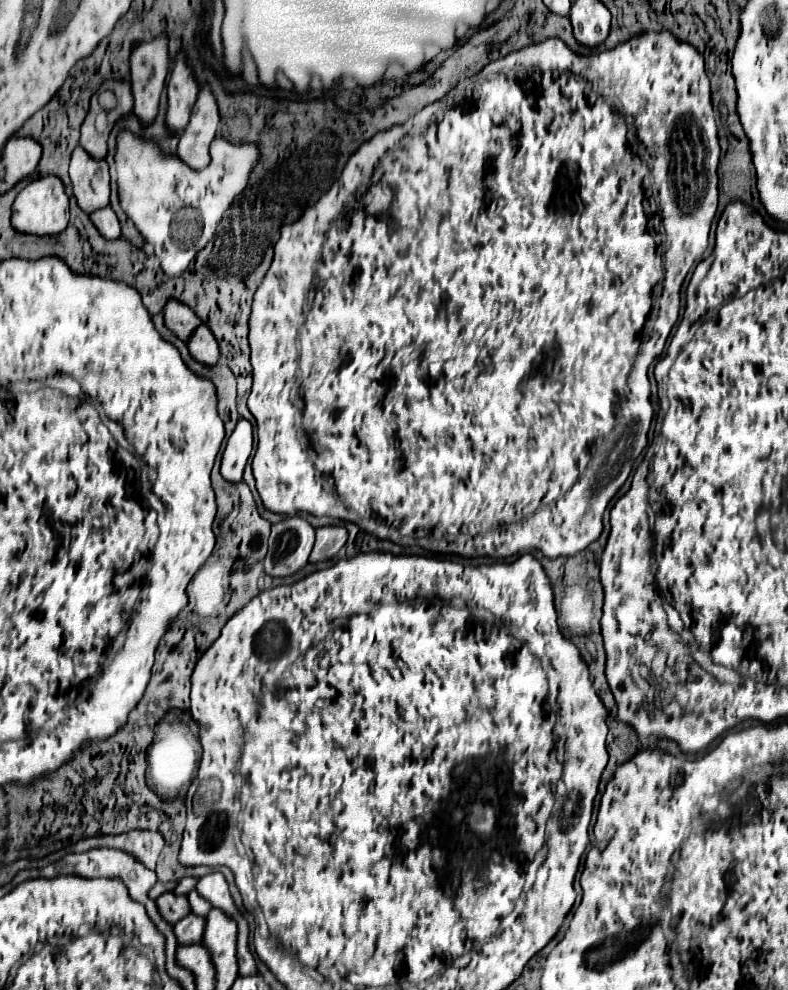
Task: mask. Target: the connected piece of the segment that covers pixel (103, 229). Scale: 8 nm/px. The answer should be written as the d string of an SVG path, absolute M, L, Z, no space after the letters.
M111 206L99 208L99 212L93 212L91 220L93 220L93 224L97 226L97 230L105 238L119 238L121 236L121 226L119 226L119 220L117 220L117 216L115 216L115 212L113 212Z

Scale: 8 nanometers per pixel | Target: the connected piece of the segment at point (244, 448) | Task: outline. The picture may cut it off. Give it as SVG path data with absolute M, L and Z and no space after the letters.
M241 418L227 440L223 460L221 460L221 476L229 482L241 482L243 468L251 452L253 452L253 426L251 422Z

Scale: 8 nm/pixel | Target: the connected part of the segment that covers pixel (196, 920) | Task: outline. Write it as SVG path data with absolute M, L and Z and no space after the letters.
M185 916L175 924L175 934L181 944L193 944L199 942L205 930L205 918L203 916Z

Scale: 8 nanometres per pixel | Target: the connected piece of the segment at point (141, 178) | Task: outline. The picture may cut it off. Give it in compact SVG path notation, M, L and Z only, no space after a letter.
M121 130L117 134L117 184L119 184L119 202L125 214L135 222L135 228L143 234L143 238L153 246L155 254L161 260L161 268L167 276L183 274L197 252L215 238L219 220L231 208L235 196L243 192L247 180L251 176L251 168L259 162L259 144L241 142L235 144L223 136L217 136L211 142L211 164L203 170L191 170L177 154L163 154L157 142L143 134L133 134L131 130Z

